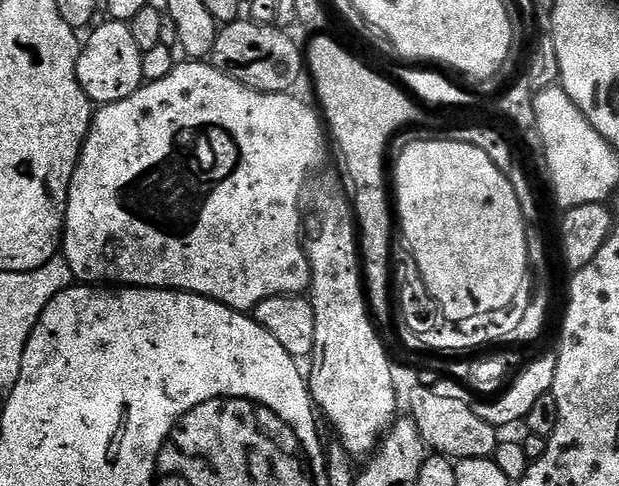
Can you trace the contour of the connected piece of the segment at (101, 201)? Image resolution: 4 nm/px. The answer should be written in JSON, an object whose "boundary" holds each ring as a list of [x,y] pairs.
{"boundary":[[[209,62],[176,63],[172,72],[161,81],[144,83],[143,87],[129,94],[129,98],[102,105],[92,115],[91,129],[83,143],[73,182],[69,186],[67,213],[63,219],[61,255],[69,262],[72,277],[83,286],[171,288],[175,292],[192,292],[246,313],[265,302],[265,298],[306,293],[311,287],[311,261],[301,239],[299,199],[303,196],[307,175],[323,160],[323,136],[325,140],[320,113],[312,108],[305,101],[298,100],[295,94],[253,90],[221,74],[221,70]]]}

